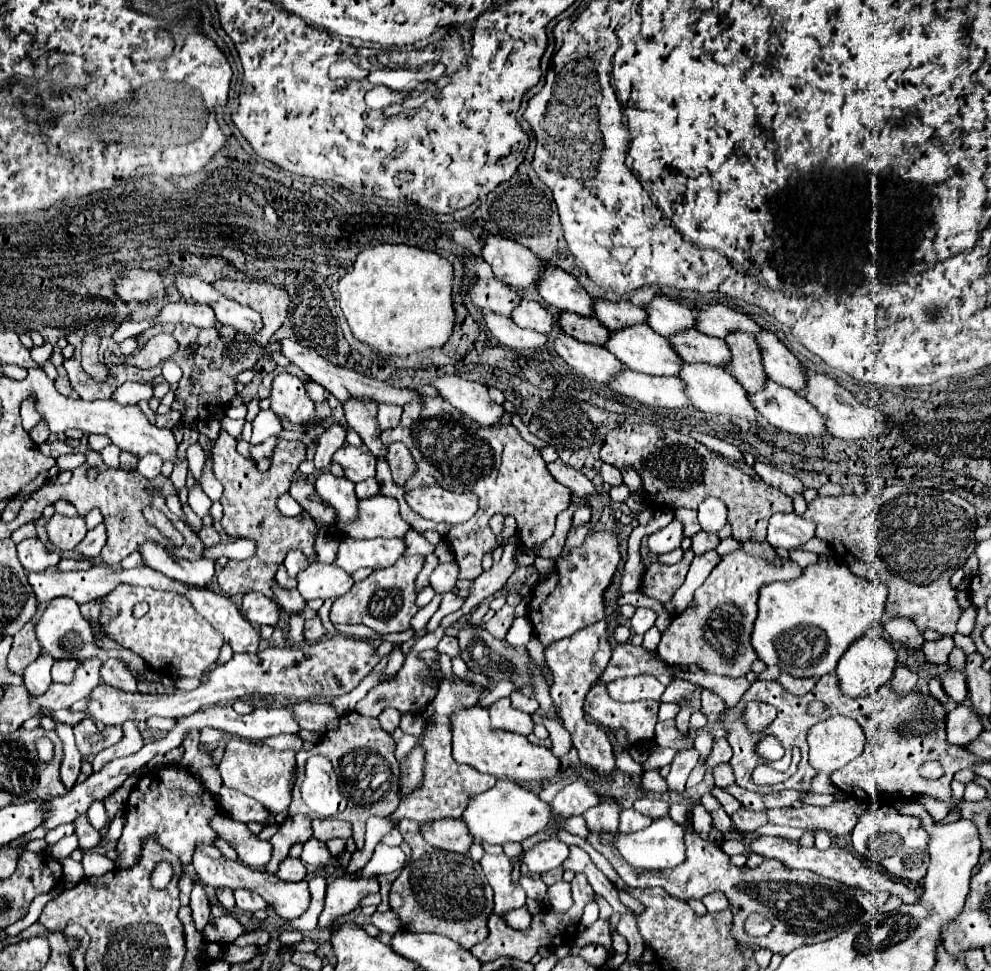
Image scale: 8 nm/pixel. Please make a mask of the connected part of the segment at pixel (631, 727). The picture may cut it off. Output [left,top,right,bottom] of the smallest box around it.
[584,681,658,747]

